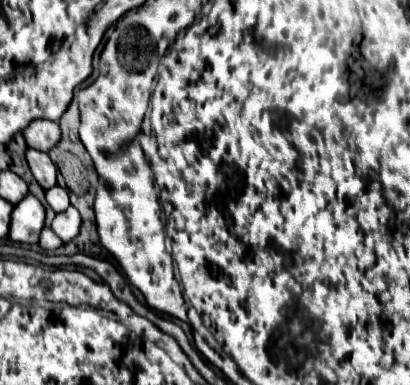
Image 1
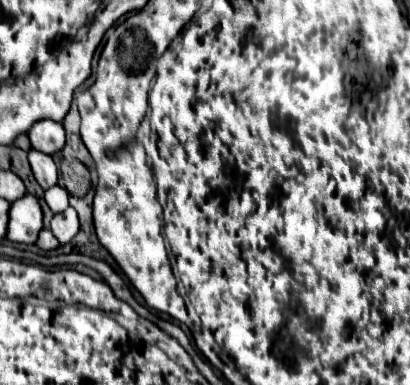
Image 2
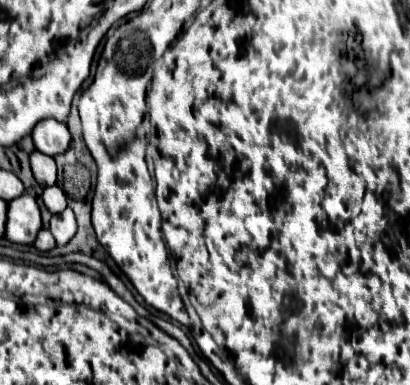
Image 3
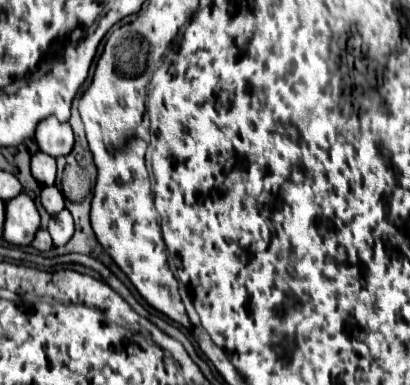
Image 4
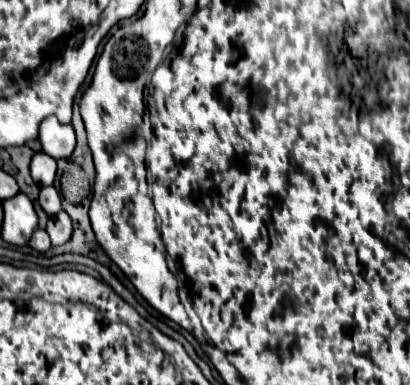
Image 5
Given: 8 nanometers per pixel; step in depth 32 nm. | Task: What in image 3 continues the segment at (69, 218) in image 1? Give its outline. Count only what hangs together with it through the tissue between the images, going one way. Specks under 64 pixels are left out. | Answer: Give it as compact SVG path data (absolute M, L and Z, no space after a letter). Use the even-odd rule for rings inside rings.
M66 208L60 214L54 214L50 220L50 232L58 246L64 246L70 242L70 238L76 234L76 218L70 208Z

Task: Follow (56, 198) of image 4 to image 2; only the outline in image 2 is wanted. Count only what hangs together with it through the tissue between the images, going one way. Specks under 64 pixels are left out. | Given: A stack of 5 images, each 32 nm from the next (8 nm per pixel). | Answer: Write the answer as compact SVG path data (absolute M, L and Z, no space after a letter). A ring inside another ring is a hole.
M55 185L46 192L44 192L44 200L48 204L48 208L58 214L58 212L64 212L68 208L68 192L59 185Z

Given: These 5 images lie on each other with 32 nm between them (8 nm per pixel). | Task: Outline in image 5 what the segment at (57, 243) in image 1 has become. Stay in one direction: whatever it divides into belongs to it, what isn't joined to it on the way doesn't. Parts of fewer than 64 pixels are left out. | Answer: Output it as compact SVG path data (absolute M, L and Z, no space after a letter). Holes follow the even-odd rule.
M36 230L32 234L28 246L34 248L34 250L38 250L38 252L46 252L46 250L50 250L50 238L48 238L48 234L44 230Z

